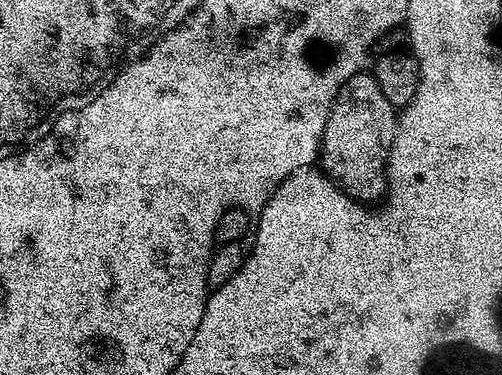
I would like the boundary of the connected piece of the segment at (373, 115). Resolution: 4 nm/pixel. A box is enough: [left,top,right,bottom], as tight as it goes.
[318,73,397,204]

